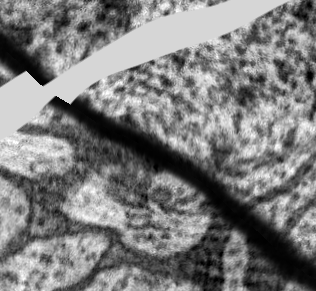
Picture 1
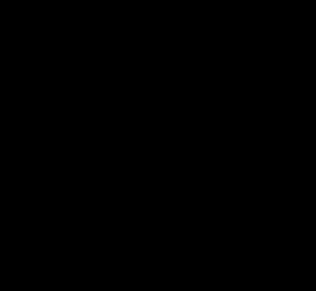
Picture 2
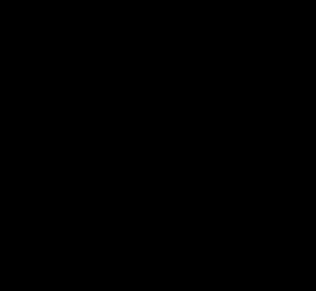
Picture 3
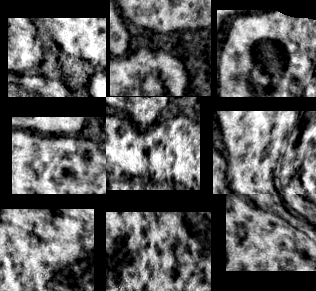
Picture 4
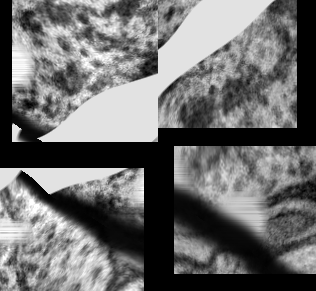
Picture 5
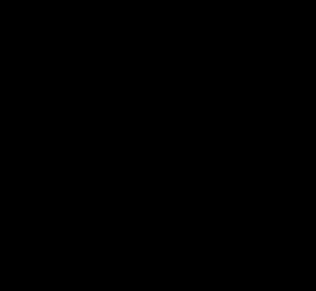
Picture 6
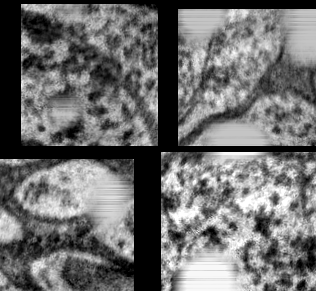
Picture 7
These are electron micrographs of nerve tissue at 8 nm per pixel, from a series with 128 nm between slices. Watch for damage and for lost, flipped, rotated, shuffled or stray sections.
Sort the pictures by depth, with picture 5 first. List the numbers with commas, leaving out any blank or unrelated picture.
5, 7, 4, 1

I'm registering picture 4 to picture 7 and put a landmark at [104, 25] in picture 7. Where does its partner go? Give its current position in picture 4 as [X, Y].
[56, 175]

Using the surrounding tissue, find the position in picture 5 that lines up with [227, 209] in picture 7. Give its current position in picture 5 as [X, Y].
[68, 71]

